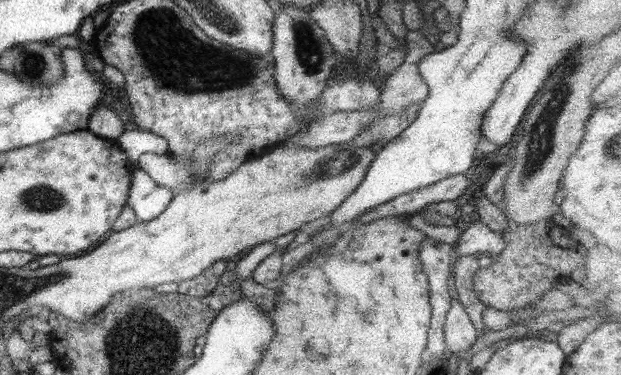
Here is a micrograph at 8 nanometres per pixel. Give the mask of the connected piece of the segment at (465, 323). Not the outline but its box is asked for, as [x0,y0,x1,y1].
[444,293,477,354]

